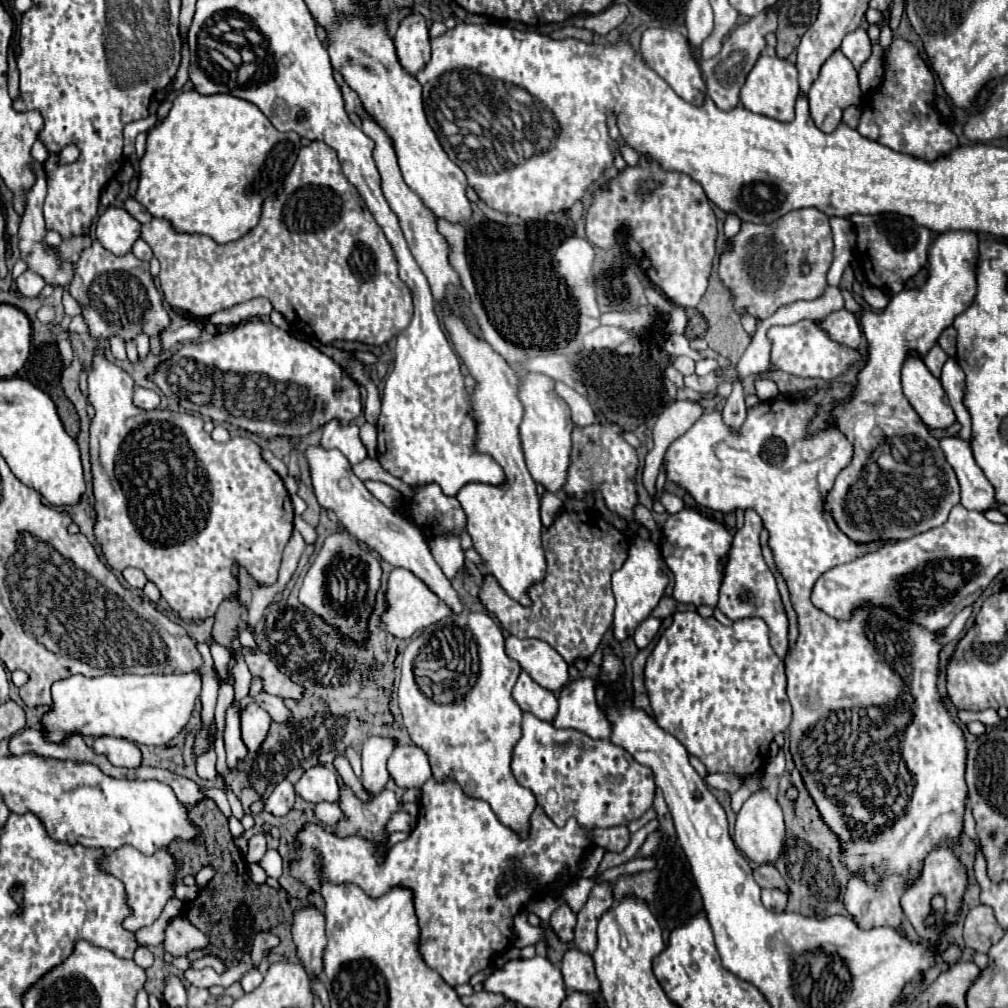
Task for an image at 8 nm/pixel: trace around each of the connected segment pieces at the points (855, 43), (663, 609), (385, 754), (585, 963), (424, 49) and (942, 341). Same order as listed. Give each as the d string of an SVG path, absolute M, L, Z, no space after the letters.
M857 29L853 33L849 33L843 43L841 43L841 53L855 65L861 67L861 63L871 55L871 43L867 37L865 29Z
M663 599L663 601L659 603L659 607L653 611L653 615L655 615L655 617L667 617L667 615L673 615L675 611L679 611L679 609L683 609L683 605L675 603L673 599Z
M369 737L363 743L363 775L361 775L361 783L369 793L379 793L381 789L385 789L387 781L389 781L389 773L387 773L387 759L393 751L393 739L385 739L385 737Z
M573 947L565 953L561 973L563 973L565 985L571 989L577 989L581 993L593 993L593 995L597 995L601 991L591 955L581 953L577 947Z
M421 15L405 17L399 23L399 31L393 43L397 49L399 63L409 75L417 75L427 65L427 59L431 59L429 31Z
M949 327L949 329L945 329L943 333L941 333L941 337L939 337L939 347L949 355L949 357L955 357L955 337L957 337L957 331L953 329L953 327Z

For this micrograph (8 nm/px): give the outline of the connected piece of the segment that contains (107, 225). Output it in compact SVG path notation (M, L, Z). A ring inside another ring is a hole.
M111 205L97 219L97 239L113 255L129 253L139 233L141 223L125 207Z

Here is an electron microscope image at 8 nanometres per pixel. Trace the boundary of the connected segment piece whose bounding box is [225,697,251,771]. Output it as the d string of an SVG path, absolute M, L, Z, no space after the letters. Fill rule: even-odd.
M245 697L237 707L231 705L227 709L227 727L225 727L225 749L227 749L227 765L231 771L235 771L235 767L239 765L241 759L245 759L245 755L248 754L247 748L241 741L241 733L237 729L239 725L239 707L245 707L247 705L247 699L251 697Z

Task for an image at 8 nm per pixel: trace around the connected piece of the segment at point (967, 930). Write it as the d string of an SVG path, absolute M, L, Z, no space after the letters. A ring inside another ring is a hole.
M977 905L967 913L965 925L963 925L965 947L987 953L989 947L997 943L1001 937L1003 937L1003 929L995 921L991 907Z

